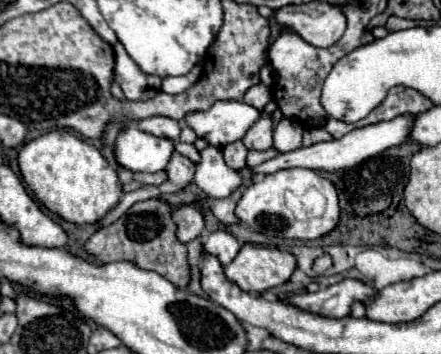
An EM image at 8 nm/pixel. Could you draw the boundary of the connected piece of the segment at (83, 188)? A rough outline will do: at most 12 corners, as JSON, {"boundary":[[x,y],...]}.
{"boundary":[[68,130],[24,144],[34,196],[94,224],[122,196],[114,166]]}

